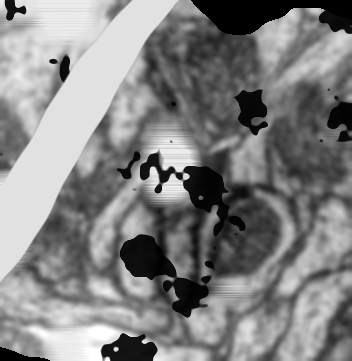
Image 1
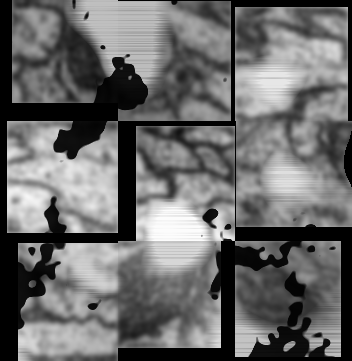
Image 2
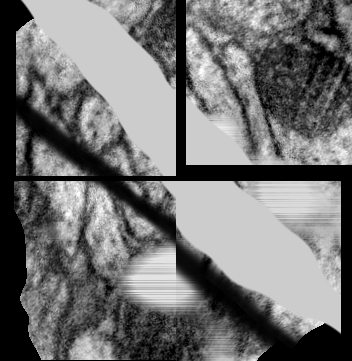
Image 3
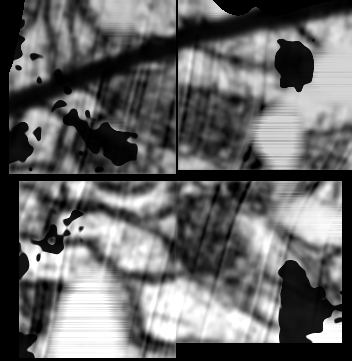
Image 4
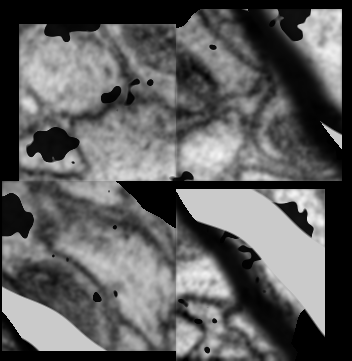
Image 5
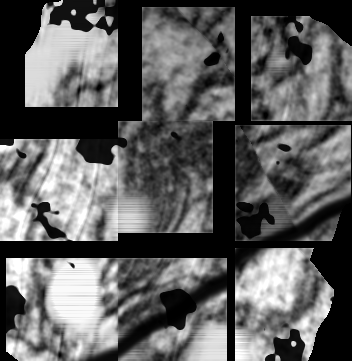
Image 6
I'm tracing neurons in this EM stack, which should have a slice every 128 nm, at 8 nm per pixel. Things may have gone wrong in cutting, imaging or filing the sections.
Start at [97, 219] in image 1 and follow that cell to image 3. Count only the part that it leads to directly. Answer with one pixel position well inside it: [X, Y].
[238, 62]

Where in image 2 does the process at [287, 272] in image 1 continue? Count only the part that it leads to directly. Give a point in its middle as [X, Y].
[240, 90]

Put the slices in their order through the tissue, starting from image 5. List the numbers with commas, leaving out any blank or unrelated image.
5, 6, 4, 1, 3, 2

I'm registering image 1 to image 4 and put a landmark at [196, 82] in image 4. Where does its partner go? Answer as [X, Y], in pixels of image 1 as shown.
[118, 152]

